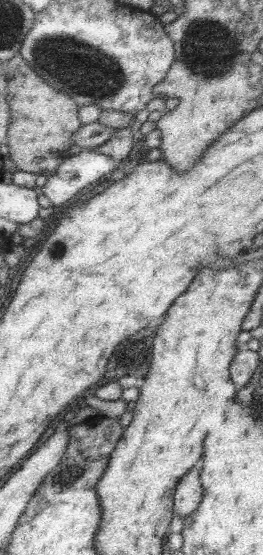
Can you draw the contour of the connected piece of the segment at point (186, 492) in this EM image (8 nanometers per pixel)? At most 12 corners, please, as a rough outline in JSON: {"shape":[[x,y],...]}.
{"shape":[[202,459],[175,487],[174,513],[189,516],[202,501]]}

